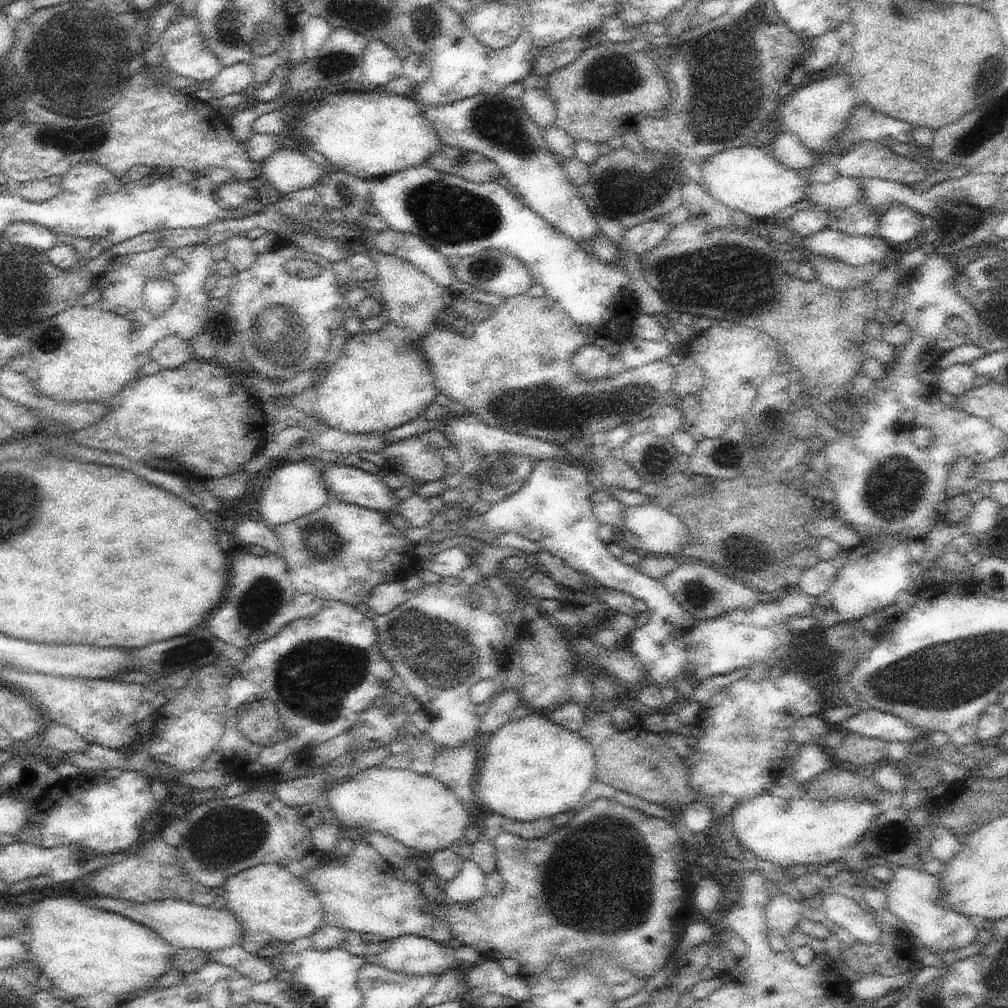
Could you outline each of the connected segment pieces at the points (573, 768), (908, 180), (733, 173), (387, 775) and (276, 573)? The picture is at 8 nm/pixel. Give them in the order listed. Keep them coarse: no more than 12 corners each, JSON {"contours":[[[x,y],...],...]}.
{"contours":[[[532,710],[484,740],[476,791],[518,822],[579,809],[579,732]],[[856,142],[834,163],[841,176],[916,184],[925,165],[880,143]],[[732,147],[700,162],[704,190],[768,221],[808,182],[769,151]],[[368,768],[326,792],[344,828],[434,854],[472,814],[412,769]],[[232,552],[224,602],[206,621],[255,646],[324,599],[296,592],[283,556]]]}

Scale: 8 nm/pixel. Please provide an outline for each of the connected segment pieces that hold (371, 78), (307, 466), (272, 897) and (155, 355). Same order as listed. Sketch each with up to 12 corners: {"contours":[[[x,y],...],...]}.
{"contours":[[[378,39],[364,53],[371,87],[403,76],[404,56]],[[321,460],[276,472],[256,496],[270,527],[312,514],[332,497]],[[276,863],[240,871],[220,903],[253,955],[310,937],[324,908]],[[172,334],[150,352],[164,369],[196,357],[189,341]]]}

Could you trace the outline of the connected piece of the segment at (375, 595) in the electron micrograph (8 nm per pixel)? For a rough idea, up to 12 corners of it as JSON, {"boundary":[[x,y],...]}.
{"boundary":[[402,581],[372,589],[370,614],[385,615],[404,604],[409,592]]}

